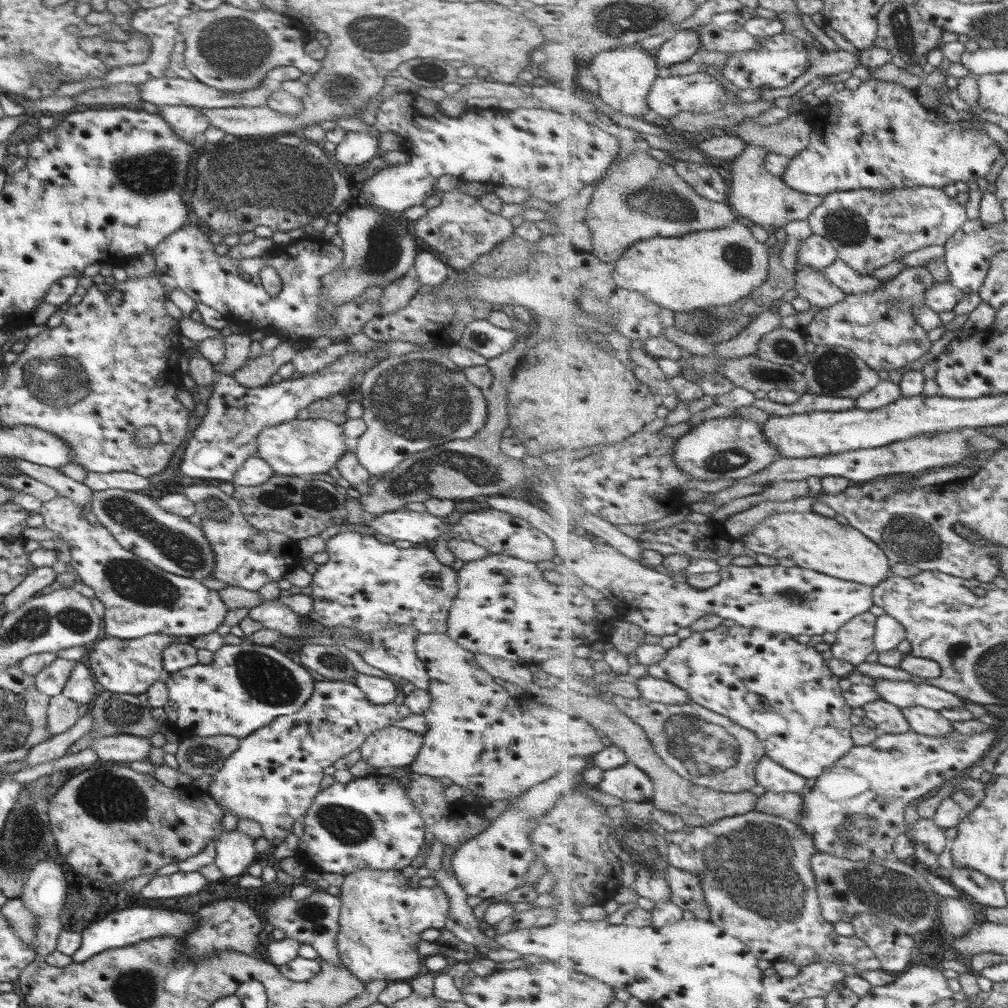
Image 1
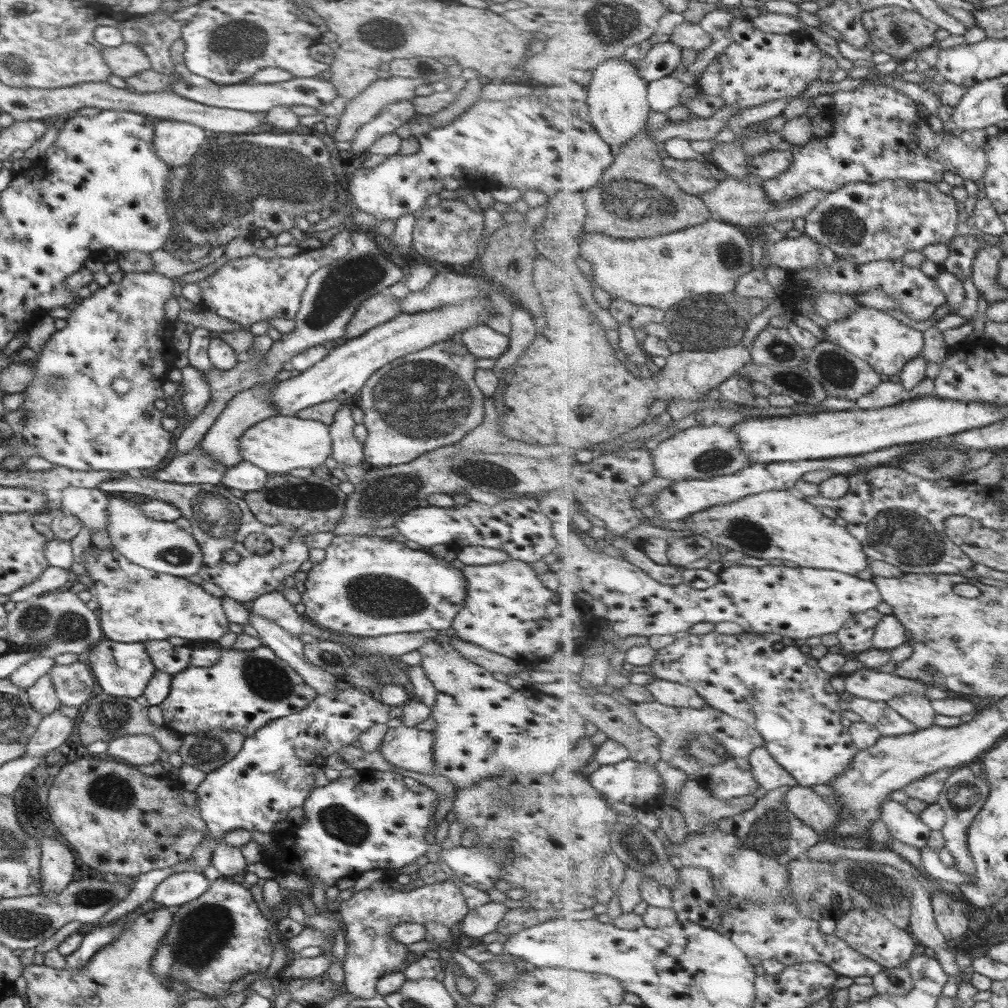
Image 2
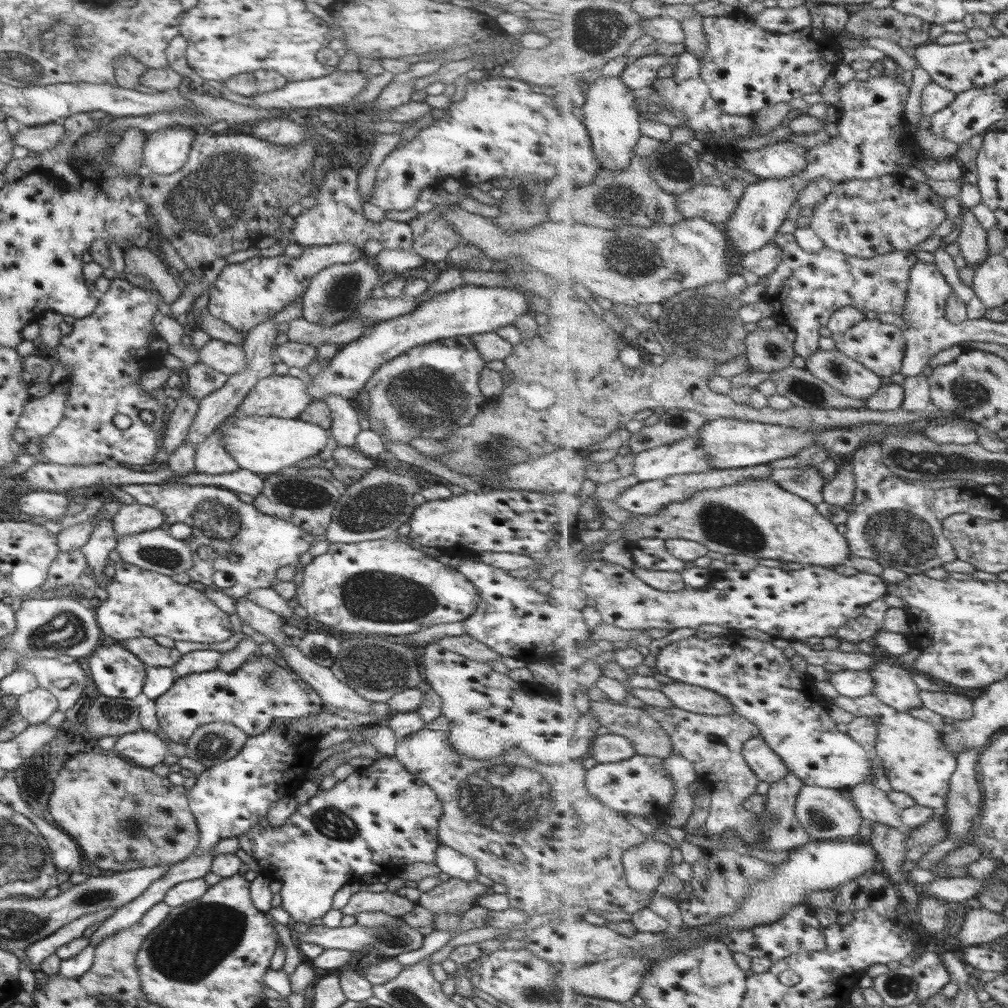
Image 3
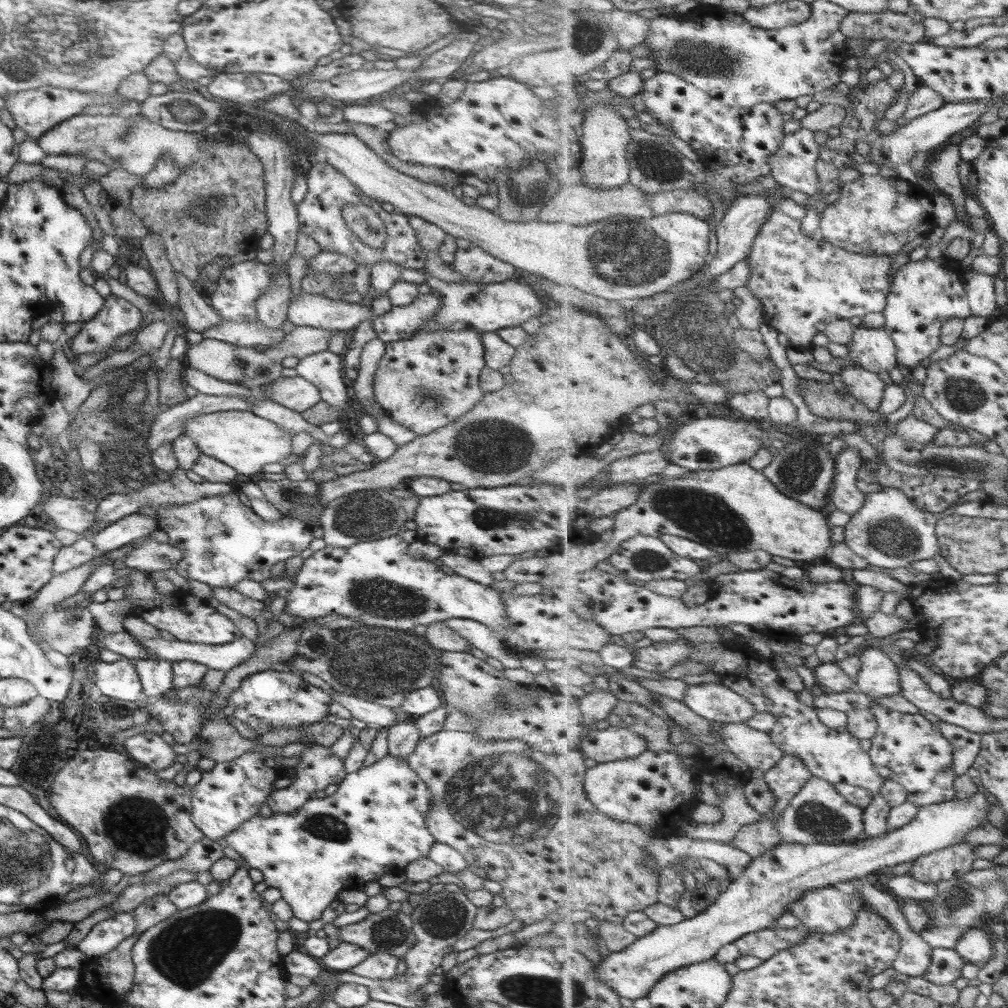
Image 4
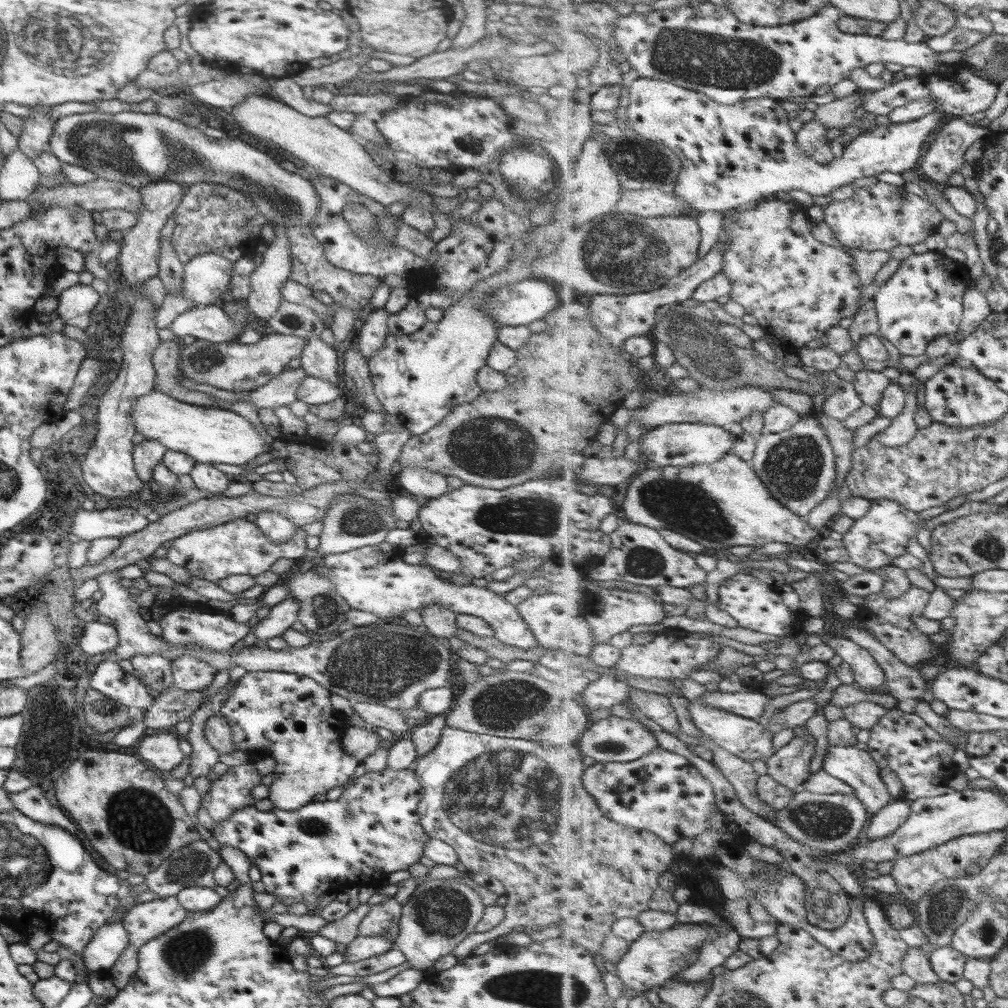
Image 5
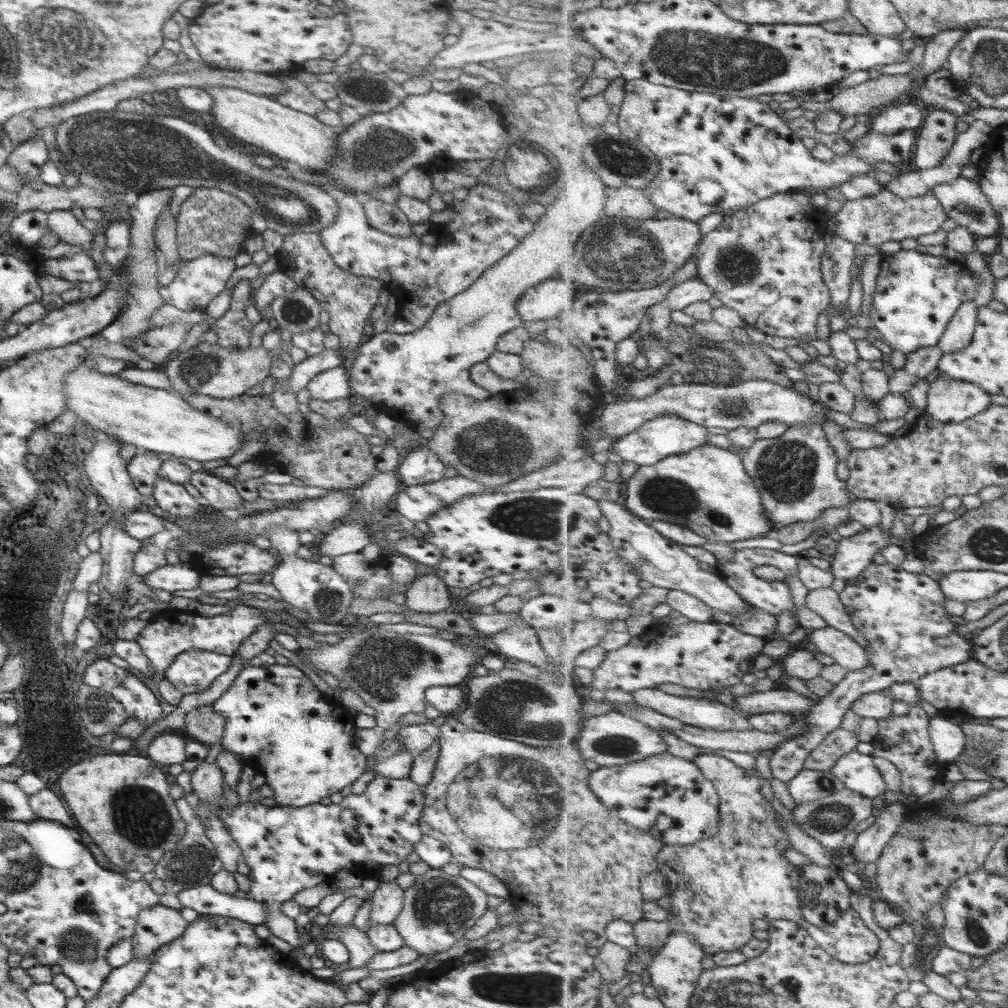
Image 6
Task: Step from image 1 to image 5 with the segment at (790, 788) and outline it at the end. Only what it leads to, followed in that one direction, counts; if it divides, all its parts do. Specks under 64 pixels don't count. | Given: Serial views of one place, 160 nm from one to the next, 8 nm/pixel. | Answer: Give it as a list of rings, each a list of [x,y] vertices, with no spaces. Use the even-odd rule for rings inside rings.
[[[698,699],[690,701],[688,709],[692,716],[692,722],[697,729],[718,746],[725,748],[727,752],[735,754],[735,756],[739,756],[742,760],[748,761],[749,763],[754,760],[767,762],[775,754],[773,732],[765,729],[759,719],[745,718],[739,714],[704,704],[704,702]]]

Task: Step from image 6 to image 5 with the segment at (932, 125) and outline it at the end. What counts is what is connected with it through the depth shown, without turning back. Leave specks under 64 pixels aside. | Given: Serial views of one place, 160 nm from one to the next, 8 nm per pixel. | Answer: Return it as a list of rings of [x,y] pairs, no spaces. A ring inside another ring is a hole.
[[[949,116],[935,132],[927,153],[918,168],[922,177],[942,188],[949,185],[950,176],[960,170],[965,162],[965,152],[975,140],[989,137],[989,126],[978,127],[967,124],[961,117]]]

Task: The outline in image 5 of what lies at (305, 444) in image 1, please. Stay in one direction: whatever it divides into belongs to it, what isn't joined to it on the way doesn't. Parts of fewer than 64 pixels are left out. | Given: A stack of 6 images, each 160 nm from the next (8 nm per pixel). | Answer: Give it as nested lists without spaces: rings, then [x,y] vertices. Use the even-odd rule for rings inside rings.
[[[155,390],[135,399],[135,403],[133,403],[131,413],[129,414],[133,417],[136,432],[141,433],[144,439],[153,439],[160,442],[167,451],[183,452],[183,454],[191,457],[195,463],[243,466],[249,460],[253,460],[255,456],[259,456],[263,452],[271,452],[271,447],[266,447],[263,437],[257,433],[253,424],[250,424],[244,417],[228,410],[201,408],[177,402],[175,399]]]

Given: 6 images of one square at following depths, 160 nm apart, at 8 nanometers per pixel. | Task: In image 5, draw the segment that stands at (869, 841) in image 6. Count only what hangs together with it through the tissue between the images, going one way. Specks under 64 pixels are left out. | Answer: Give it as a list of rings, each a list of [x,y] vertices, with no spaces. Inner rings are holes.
[[[903,800],[891,802],[870,819],[866,840],[877,840],[893,834],[904,822],[907,822],[910,815],[909,802]]]

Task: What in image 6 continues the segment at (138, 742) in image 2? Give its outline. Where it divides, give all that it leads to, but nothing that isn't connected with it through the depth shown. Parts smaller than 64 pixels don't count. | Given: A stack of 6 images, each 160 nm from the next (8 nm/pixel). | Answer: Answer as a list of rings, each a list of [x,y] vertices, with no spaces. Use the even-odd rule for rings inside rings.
[[[174,732],[158,734],[145,749],[145,757],[156,766],[169,767],[185,761],[184,742]]]

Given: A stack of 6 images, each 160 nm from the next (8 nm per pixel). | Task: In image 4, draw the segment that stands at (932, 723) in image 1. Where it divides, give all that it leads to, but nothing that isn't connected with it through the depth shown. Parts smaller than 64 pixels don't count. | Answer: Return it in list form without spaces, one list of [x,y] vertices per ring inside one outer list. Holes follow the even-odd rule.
[[[876,645],[863,647],[860,653],[863,663],[856,678],[861,693],[872,698],[896,696],[902,691],[900,668]]]

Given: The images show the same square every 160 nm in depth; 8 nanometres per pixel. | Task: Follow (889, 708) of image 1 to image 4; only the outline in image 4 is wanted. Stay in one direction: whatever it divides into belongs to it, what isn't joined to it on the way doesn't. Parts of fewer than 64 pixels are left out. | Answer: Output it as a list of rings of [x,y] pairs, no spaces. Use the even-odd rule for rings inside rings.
[[[859,690],[848,693],[823,692],[811,699],[814,701],[814,709],[831,708],[844,713],[851,710],[872,710],[878,722],[878,730],[871,740],[871,759],[884,780],[897,781],[907,789],[909,803],[921,808],[955,799],[957,790],[953,784],[956,777],[953,746],[941,732],[939,724],[929,722],[921,714],[891,710]]]

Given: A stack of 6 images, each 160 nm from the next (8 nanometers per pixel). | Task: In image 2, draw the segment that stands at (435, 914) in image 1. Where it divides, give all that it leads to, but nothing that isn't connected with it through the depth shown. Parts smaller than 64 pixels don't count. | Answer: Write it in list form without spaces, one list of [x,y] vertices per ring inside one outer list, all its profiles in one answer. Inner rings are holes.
[[[447,878],[409,892],[395,890],[390,885],[375,880],[367,888],[340,901],[334,912],[344,931],[342,969],[345,992],[357,996],[357,999],[366,999],[376,995],[377,981],[383,975],[401,972],[399,966],[407,958],[406,945],[394,939],[390,933],[392,926],[402,922],[416,922],[421,925],[437,922],[450,927],[454,922],[462,922],[469,909],[460,890]]]

